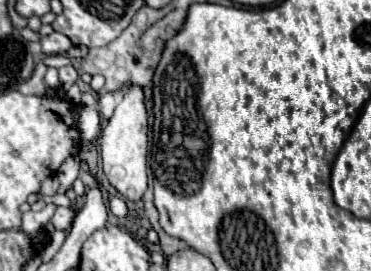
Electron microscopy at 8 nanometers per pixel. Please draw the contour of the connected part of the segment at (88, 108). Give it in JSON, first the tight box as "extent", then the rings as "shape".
{"extent":[78,94,100,146],"shape":[[[82,94],[82,102],[80,102],[80,118],[78,118],[78,128],[82,132],[82,146],[88,140],[98,138],[100,134],[100,116],[96,110],[96,98],[90,94]]]}

